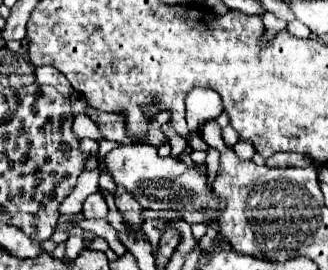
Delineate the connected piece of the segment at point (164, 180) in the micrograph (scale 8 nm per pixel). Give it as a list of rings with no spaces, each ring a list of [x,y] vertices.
[[[126,143],[118,145],[104,155],[104,167],[112,175],[114,183],[124,187],[136,197],[136,201],[146,209],[184,209],[196,211],[202,207],[218,209],[222,203],[206,189],[206,177],[196,169],[188,169],[182,161],[172,157],[158,157],[156,147],[146,143]]]

